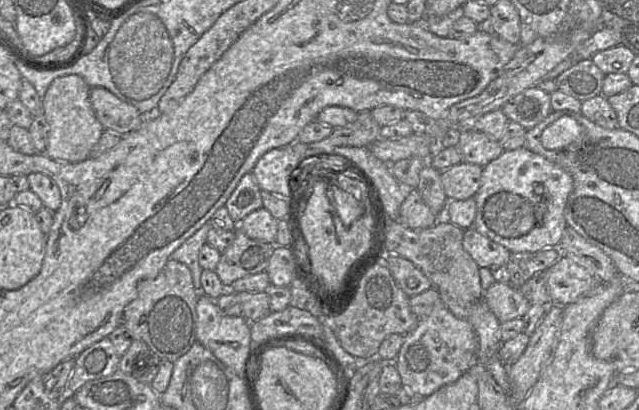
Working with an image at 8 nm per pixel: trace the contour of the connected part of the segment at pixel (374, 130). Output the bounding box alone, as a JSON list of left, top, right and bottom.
[290,111,380,159]

